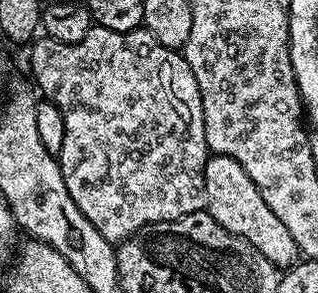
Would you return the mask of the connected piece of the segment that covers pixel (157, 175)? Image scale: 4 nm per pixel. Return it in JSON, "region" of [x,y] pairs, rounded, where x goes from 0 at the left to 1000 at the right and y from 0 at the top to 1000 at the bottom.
{"region":[[[286,89],[277,116],[264,116],[264,130],[252,130],[252,143],[236,150],[204,150],[201,143],[176,143],[154,130],[119,130],[91,154],[94,174],[94,246],[107,256],[107,273],[119,283],[116,311],[135,314],[142,338],[154,352],[173,355],[189,375],[189,389],[201,389],[201,498],[189,512],[189,526],[176,536],[189,580],[201,594],[201,635],[214,635],[214,662],[226,669],[226,689],[239,689],[239,703],[252,710],[252,730],[264,730],[264,744],[277,744],[277,758],[289,758],[289,771],[302,778],[330,819],[349,826],[381,826],[406,819],[412,805],[443,795],[450,785],[469,782],[487,765],[525,765],[531,751],[560,751],[572,737],[588,737],[607,724],[632,724],[648,703],[648,638],[642,635],[642,580],[654,543],[654,509],[648,498],[648,461],[642,457],[642,375],[635,372],[635,338],[629,334],[629,294],[616,294],[616,266],[604,253],[604,239],[591,225],[582,188],[569,174],[516,157],[503,143],[491,143],[491,130],[478,130],[478,116],[462,109],[456,92],[418,96],[399,109],[368,109],[365,102],[340,102],[336,96],[311,96]]]}

